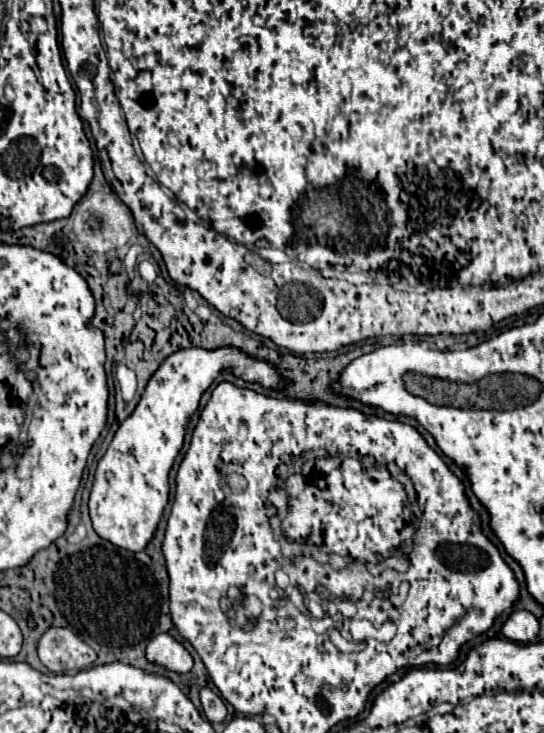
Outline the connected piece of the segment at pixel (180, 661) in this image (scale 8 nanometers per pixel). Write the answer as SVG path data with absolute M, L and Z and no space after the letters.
M157 634L147 646L147 658L173 672L191 672L193 656L171 634Z

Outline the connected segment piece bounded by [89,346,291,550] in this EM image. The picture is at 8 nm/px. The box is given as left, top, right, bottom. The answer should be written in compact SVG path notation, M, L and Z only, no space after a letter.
M217 346L217 348L181 348L167 356L163 364L155 370L151 380L147 382L147 388L135 406L133 414L127 416L119 430L115 432L105 456L99 460L97 470L95 470L95 480L91 488L91 498L89 498L89 514L95 532L103 538L109 540L111 544L125 548L125 550L143 550L147 542L155 536L157 524L161 520L161 514L165 506L169 504L169 472L173 468L173 462L183 448L185 440L185 430L189 424L189 418L197 412L199 400L203 392L215 382L215 378L221 372L229 372L235 378L241 378L245 382L257 382L263 388L269 390L283 390L287 384L291 384L275 364L259 360L255 356L245 354L241 348L235 346Z

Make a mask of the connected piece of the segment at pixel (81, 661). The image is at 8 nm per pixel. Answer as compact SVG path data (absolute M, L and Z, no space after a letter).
M51 626L39 640L39 658L55 674L81 670L95 662L97 654L73 630Z

